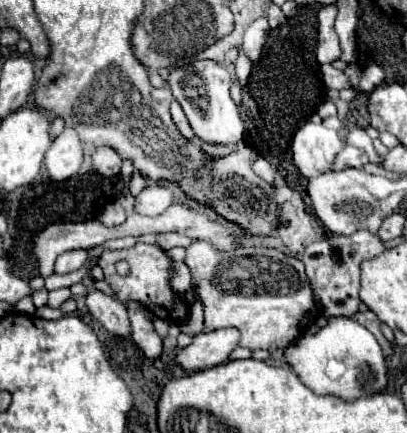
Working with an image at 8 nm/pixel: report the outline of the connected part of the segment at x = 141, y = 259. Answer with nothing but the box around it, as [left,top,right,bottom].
[99,243,189,321]

